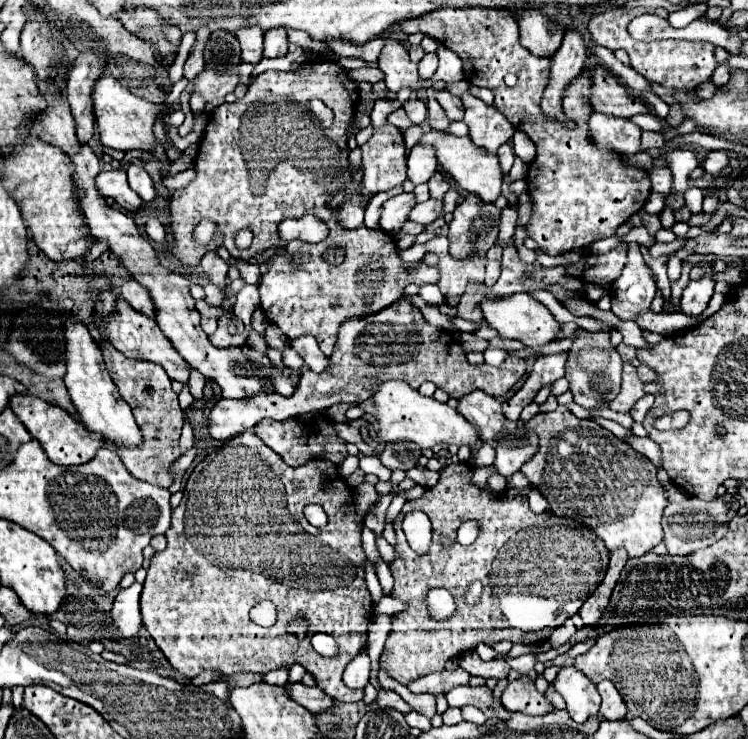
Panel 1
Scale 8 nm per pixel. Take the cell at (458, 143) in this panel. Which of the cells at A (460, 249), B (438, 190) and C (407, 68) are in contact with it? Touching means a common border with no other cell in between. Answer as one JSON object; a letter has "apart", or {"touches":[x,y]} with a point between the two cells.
{"A":{"touches":[479,196]},"B":{"touches":[447,175]},"C":"apart"}

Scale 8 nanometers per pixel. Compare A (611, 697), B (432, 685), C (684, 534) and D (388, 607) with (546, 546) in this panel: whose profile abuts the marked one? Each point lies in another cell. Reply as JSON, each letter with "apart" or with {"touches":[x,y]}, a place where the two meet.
{"A":"apart","B":{"touches":[425,676]},"C":"apart","D":{"touches":[400,600]}}

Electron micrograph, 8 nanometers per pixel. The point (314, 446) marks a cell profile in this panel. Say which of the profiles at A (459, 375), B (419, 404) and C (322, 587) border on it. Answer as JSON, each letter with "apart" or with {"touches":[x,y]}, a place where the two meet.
{"A":{"touches":[276,420]},"B":"apart","C":{"touches":[282,457]}}

